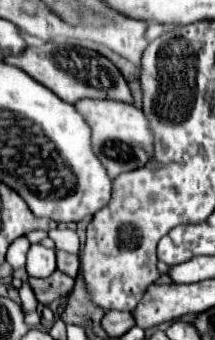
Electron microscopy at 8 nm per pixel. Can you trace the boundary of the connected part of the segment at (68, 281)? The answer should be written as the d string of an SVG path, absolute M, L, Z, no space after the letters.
M51 273L51 277L47 279L29 279L33 291L35 291L35 297L39 303L43 305L49 305L51 301L59 299L59 297L67 297L71 291L73 291L73 285L75 281L71 277L67 277L65 273Z

